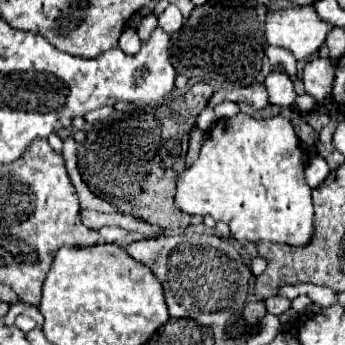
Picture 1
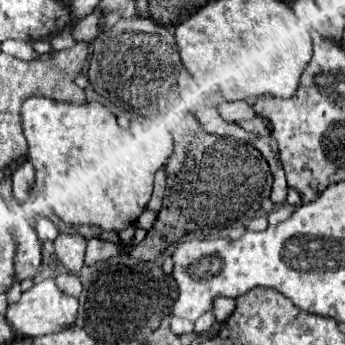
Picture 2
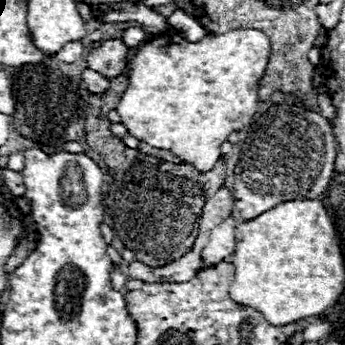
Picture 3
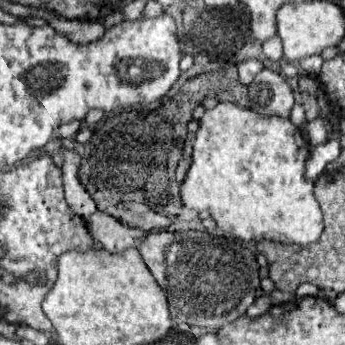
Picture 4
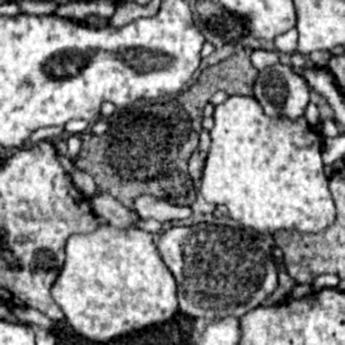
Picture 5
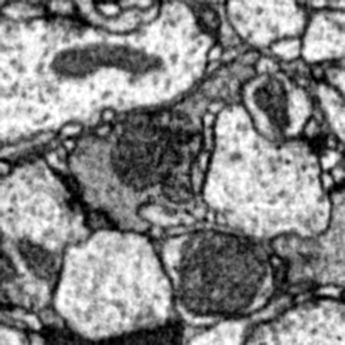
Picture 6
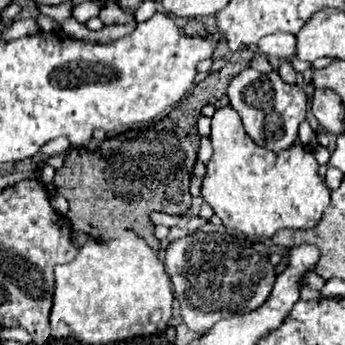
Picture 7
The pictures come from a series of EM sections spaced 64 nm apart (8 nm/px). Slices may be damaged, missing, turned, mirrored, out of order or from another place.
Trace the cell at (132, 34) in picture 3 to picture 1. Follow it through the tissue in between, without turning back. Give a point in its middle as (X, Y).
(305, 105)

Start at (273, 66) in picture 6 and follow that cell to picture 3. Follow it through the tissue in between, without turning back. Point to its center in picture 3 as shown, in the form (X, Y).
(97, 83)

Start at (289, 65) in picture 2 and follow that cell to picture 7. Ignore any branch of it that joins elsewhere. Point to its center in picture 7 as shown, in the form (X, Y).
(115, 288)

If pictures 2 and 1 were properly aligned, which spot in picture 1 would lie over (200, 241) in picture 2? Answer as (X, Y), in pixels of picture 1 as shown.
(149, 101)

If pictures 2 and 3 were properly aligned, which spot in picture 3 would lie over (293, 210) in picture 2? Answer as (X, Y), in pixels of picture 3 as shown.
(117, 282)

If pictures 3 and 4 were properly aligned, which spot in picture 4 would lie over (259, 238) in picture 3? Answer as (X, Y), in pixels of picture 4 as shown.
(124, 273)

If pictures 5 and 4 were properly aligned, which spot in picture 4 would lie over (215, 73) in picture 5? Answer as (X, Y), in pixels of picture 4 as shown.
(201, 81)

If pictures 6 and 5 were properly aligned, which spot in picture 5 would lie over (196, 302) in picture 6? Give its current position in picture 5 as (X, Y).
(201, 296)

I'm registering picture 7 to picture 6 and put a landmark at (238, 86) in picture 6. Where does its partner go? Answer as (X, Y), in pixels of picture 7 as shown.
(231, 86)

